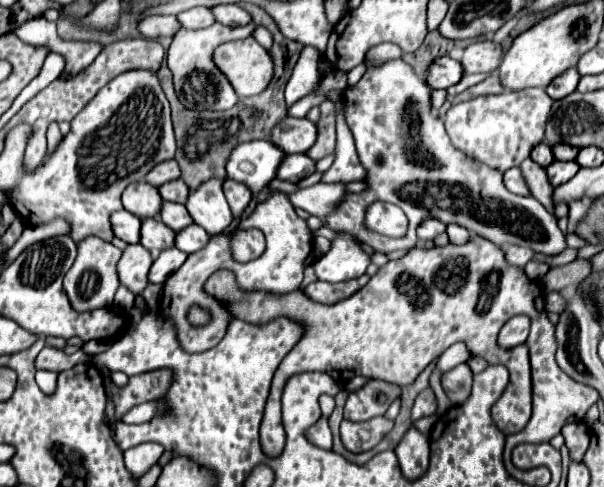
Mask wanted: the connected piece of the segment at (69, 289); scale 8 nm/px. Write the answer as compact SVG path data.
M90 236L78 244L78 256L72 268L64 276L64 292L70 298L70 304L78 312L88 312L96 308L108 308L114 302L114 294L120 286L116 264L122 256L122 250L114 248L110 242Z

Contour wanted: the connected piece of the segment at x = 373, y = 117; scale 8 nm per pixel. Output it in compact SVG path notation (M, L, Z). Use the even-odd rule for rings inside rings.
M390 60L382 66L368 66L362 80L354 86L348 86L344 90L344 118L346 124L354 136L356 152L360 158L360 164L366 170L366 190L360 194L346 194L338 208L328 214L326 226L334 232L344 232L354 236L364 244L378 252L392 252L392 250L408 250L414 246L414 230L416 226L426 218L434 216L444 220L444 224L456 222L470 232L476 232L478 236L484 236L492 240L494 244L516 244L516 246L528 246L538 254L556 256L566 250L566 236L558 228L556 218L540 206L538 200L532 196L516 196L508 192L502 184L502 174L486 164L480 164L478 160L466 156L462 150L454 148L446 130L442 118L432 114L432 102L430 102L430 88L414 74L414 70L404 60ZM382 200L382 202L394 202L404 210L408 216L408 232L402 238L388 238L382 234L376 234L366 228L364 214L368 204Z

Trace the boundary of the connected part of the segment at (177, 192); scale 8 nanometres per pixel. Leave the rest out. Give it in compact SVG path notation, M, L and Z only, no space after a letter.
M172 180L172 182L168 182L168 184L162 184L160 188L158 188L158 192L160 192L160 196L164 198L164 200L168 200L168 202L178 202L178 204L184 204L184 200L188 198L188 186L184 184L184 180Z

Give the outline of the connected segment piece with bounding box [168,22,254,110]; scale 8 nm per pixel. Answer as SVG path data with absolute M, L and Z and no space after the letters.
M214 22L208 28L202 30L186 30L180 28L176 36L172 38L172 44L168 48L168 68L174 76L174 88L180 98L180 102L186 108L200 108L200 110L228 110L238 102L238 96L234 88L230 88L228 80L224 80L224 74L218 72L218 68L212 64L212 52L216 46L228 40L238 40L250 36L254 30L254 24L242 26L242 28L230 28L224 24Z

